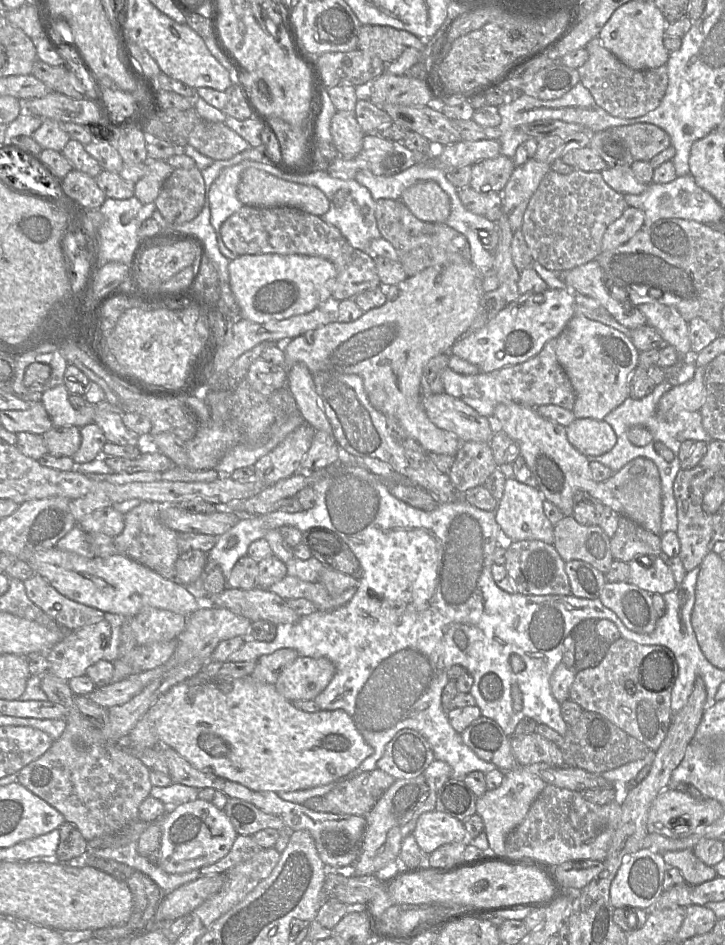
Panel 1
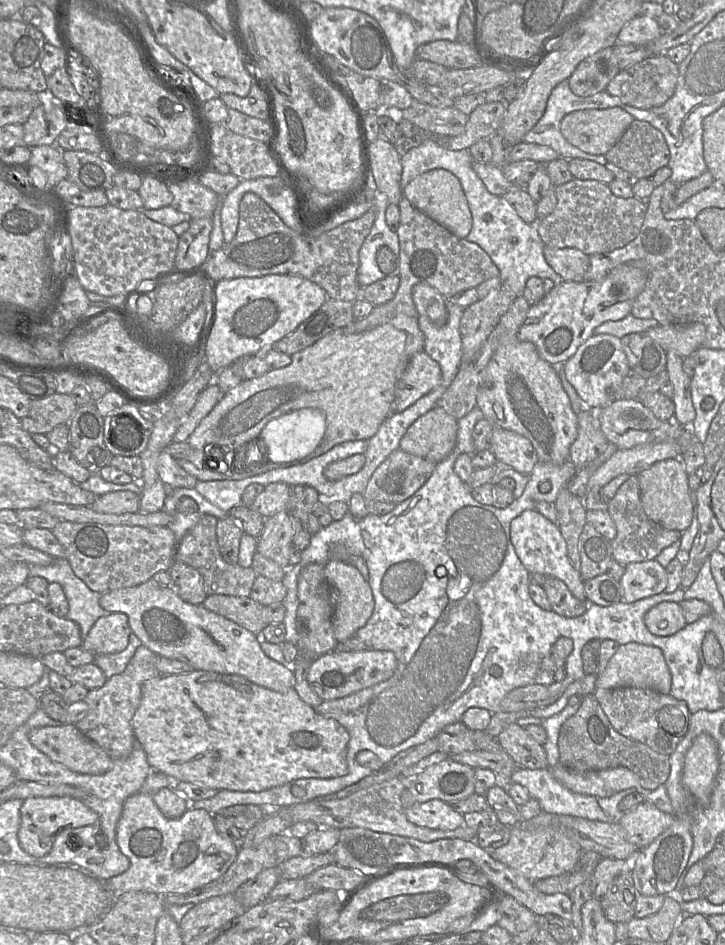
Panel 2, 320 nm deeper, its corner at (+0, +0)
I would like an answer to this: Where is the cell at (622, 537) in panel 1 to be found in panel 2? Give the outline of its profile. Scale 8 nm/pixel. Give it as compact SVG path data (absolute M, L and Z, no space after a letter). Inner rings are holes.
M630 475L629 479L618 488L609 501L608 513L617 530L616 537L611 541L612 556L623 566L655 559L663 549L678 541L683 532L666 529L646 515L641 502L637 475Z

